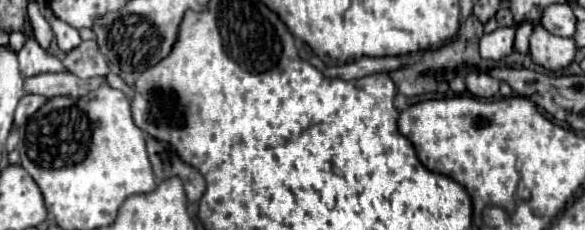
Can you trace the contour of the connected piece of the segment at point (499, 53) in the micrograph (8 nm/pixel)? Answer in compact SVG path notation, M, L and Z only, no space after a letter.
M498 28L480 38L480 56L484 60L500 60L514 52L516 28Z

